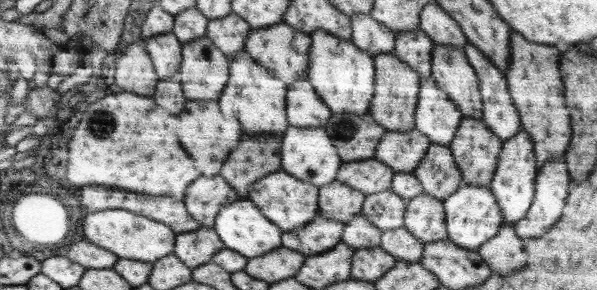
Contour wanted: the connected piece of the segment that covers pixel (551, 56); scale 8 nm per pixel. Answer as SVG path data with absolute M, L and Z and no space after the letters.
M520 33L511 34L511 63L506 73L508 81L508 91L511 92L516 108L519 109L522 128L530 135L532 145L535 148L536 168L542 169L548 161L560 159L571 145L572 127L571 113L567 109L567 96L563 75L560 71L560 61L562 53L558 47L531 43L524 39Z

